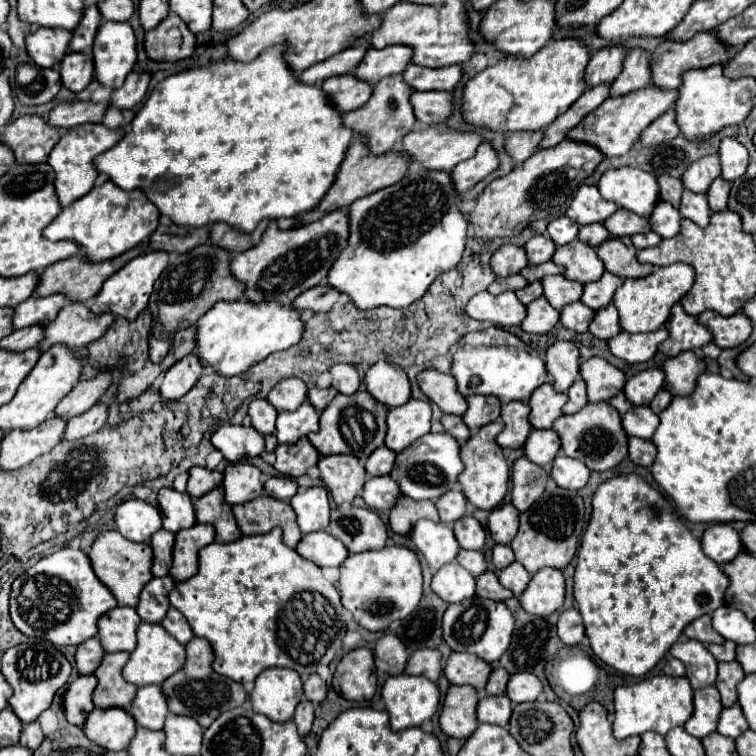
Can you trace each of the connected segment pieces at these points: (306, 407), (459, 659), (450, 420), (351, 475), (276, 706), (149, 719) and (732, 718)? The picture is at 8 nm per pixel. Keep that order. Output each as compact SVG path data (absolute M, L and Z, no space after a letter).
M308 400L294 412L280 412L278 422L276 422L278 442L294 444L302 436L306 436L310 432L318 432L318 418L320 418L320 414Z
M452 652L444 666L444 674L452 684L470 684L482 692L486 688L486 680L490 678L490 668L492 664L486 664L486 660L474 654Z
M446 414L446 416L442 418L442 424L444 424L444 430L446 430L448 434L452 434L460 444L470 438L470 428L466 428L466 424L462 422L462 416Z
M324 456L320 458L318 468L322 472L322 482L326 484L338 506L344 502L352 502L366 482L366 470L356 456Z
M266 668L250 694L252 708L274 722L294 718L294 708L302 698L302 682L296 670Z
M142 686L134 702L130 704L130 712L138 726L148 730L162 730L162 724L168 716L166 696L160 686Z
M738 704L722 710L720 722L718 722L718 732L720 734L736 739L746 730L748 730L748 722L746 722L744 712Z

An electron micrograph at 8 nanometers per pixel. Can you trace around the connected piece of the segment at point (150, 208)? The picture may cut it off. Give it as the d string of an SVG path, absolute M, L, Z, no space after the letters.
M104 182L102 186L92 188L86 196L78 198L74 204L62 208L42 236L46 236L50 242L76 242L82 246L84 258L88 262L106 262L144 244L156 230L158 218L158 208L154 208L154 204L150 204L142 192L122 192L116 184Z

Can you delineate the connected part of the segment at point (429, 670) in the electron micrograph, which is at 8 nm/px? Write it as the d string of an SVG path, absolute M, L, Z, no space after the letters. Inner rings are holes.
M426 648L426 650L418 650L410 656L408 660L408 666L406 666L406 674L422 674L430 680L438 680L438 676L442 674L442 654L440 650L432 650L432 648ZM440 664L440 668L438 668ZM440 670L440 674L438 674Z

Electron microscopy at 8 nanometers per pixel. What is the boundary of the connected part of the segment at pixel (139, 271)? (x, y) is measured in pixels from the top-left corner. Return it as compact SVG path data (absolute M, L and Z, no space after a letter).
M146 252L144 256L132 258L130 262L126 262L118 270L118 274L112 274L104 282L102 290L98 292L98 296L94 296L94 302L92 302L90 310L94 314L110 312L110 314L122 316L126 320L136 320L142 314L142 310L146 310L148 298L152 294L152 286L158 280L158 276L162 274L162 270L166 268L166 264L168 264L168 254L166 252Z

